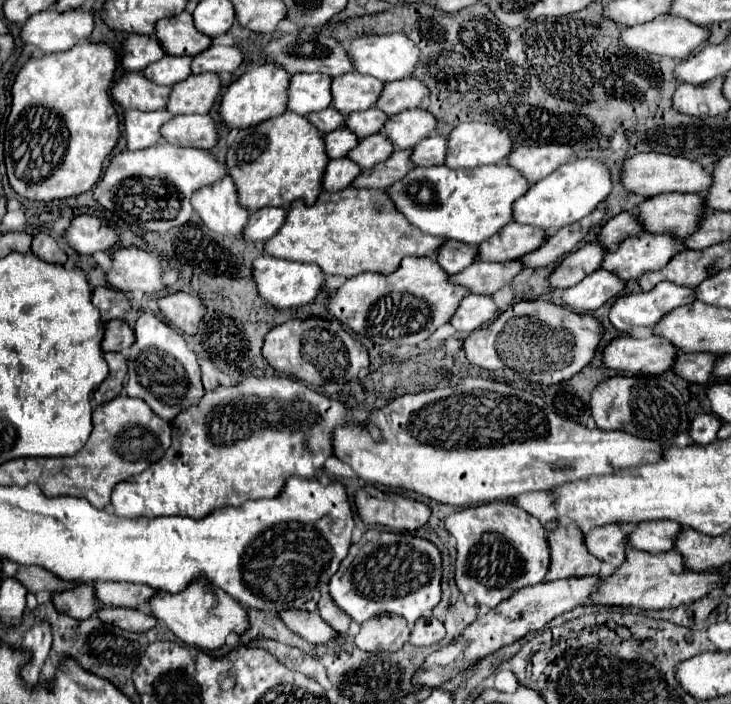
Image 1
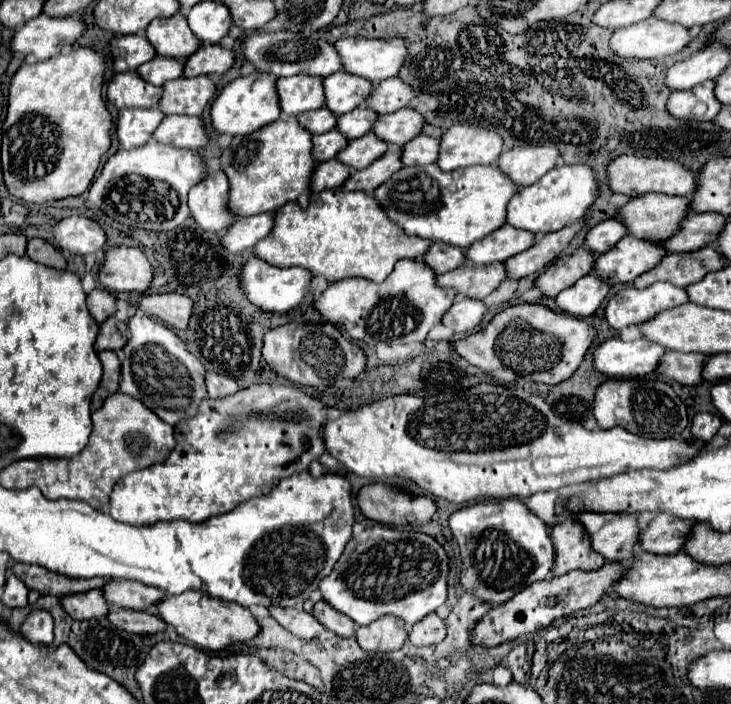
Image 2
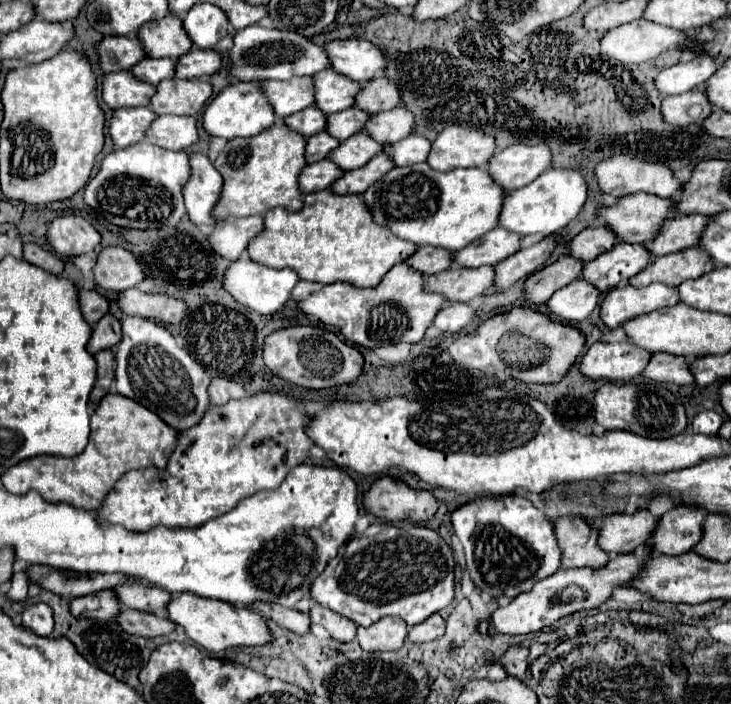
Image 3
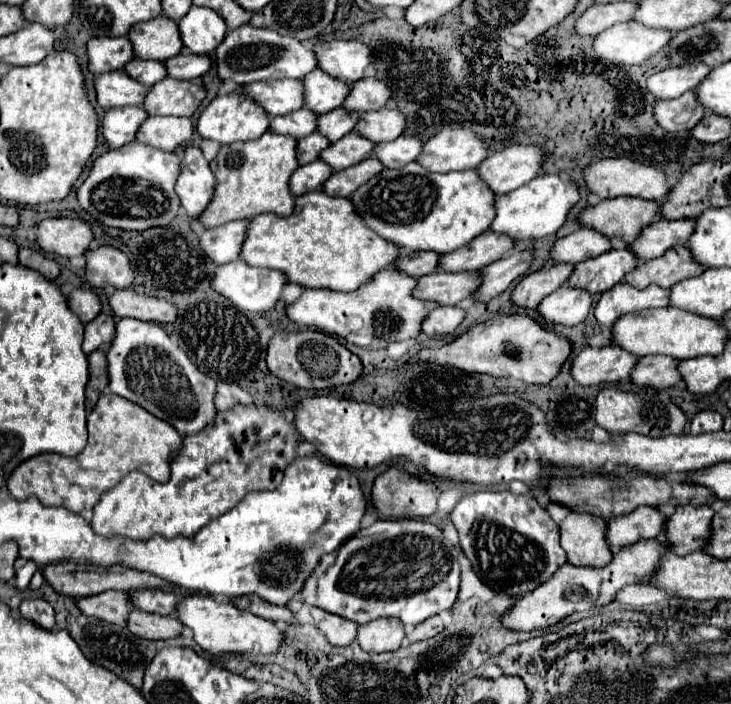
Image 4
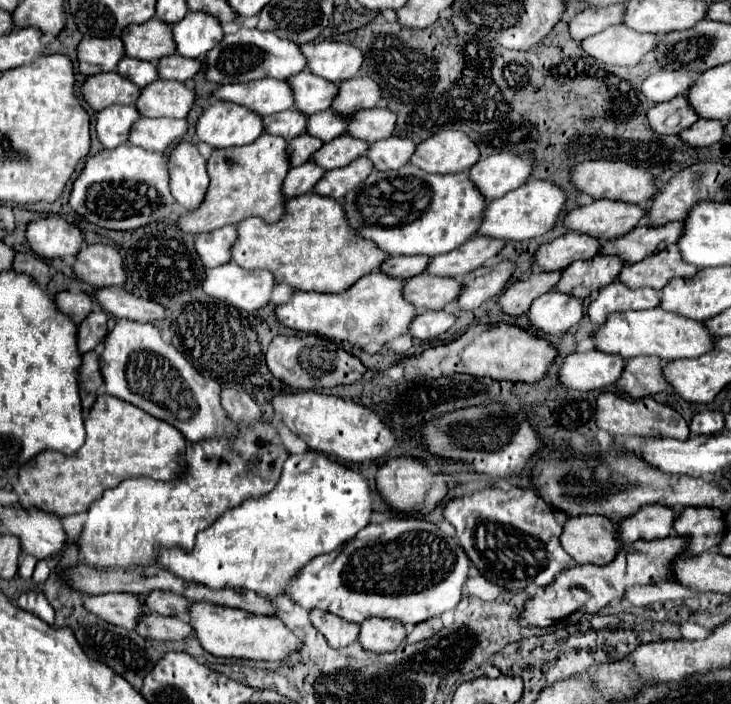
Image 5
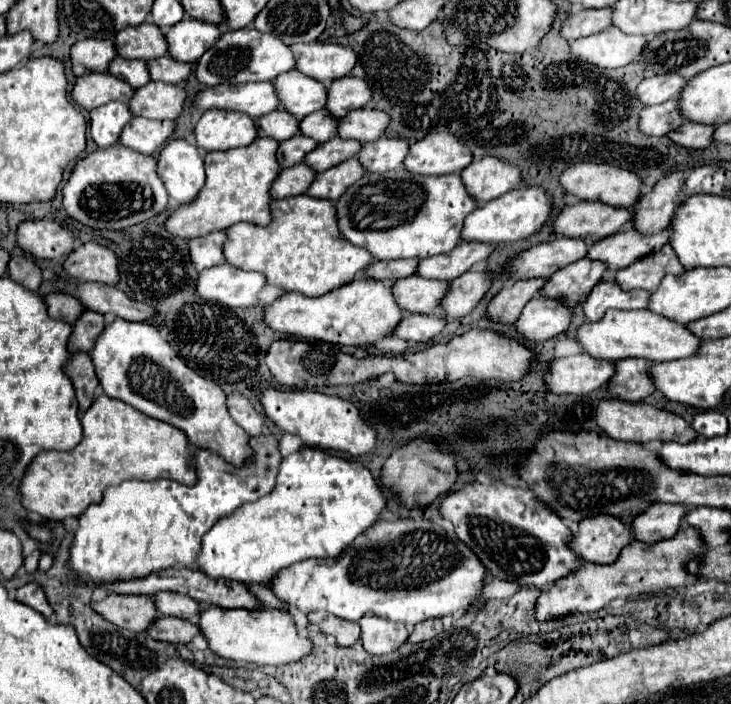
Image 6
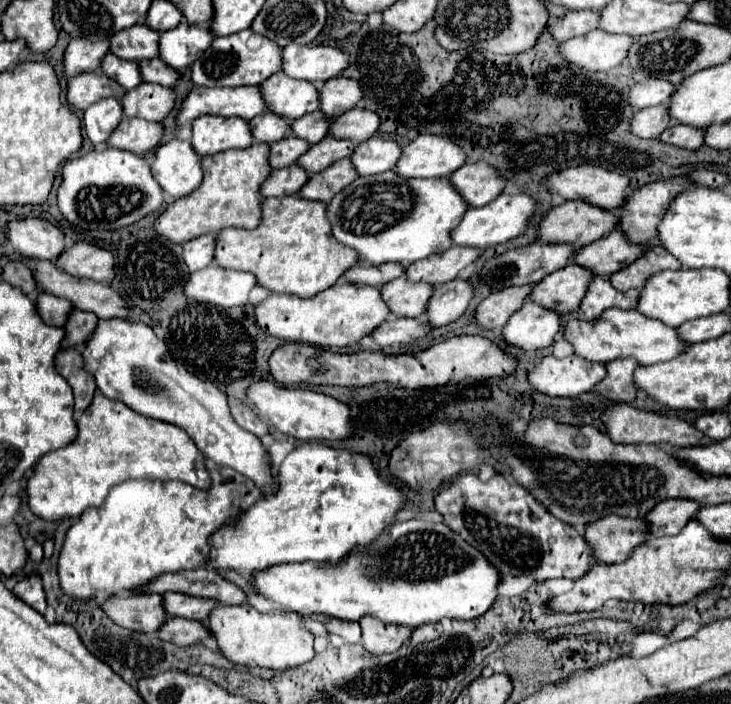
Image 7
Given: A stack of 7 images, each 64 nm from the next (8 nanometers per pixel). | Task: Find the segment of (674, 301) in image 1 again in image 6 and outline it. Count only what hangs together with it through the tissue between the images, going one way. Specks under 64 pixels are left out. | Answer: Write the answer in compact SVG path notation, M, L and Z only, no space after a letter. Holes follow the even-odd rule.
M602 280L598 282L588 298L582 304L582 310L590 322L596 322L604 316L608 308L618 308L618 310L636 310L636 308L646 308L648 292L646 290L630 290L624 292L620 290L614 282Z

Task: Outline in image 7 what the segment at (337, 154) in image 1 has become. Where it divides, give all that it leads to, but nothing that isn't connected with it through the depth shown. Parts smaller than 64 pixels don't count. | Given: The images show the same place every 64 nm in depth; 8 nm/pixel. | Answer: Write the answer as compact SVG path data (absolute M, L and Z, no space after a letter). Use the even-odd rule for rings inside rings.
M286 136L286 138L270 144L268 162L270 162L272 170L292 166L308 148L310 148L310 144L306 140L300 140L296 136Z

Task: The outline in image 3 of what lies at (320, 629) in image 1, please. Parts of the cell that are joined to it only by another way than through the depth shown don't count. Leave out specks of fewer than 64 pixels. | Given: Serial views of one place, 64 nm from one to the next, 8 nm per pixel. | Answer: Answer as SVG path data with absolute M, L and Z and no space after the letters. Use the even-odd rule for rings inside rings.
M252 602L250 608L260 610L264 616L268 616L270 620L274 620L276 624L296 632L296 634L306 634L310 628L310 618L294 608L284 608L278 604L268 604L268 602Z

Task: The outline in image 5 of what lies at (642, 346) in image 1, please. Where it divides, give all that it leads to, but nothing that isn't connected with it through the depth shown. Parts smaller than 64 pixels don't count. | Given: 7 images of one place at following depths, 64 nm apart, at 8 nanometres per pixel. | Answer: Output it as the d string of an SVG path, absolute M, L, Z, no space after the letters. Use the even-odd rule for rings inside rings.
M598 350L568 354L558 370L558 382L570 390L598 390L614 384L624 370L624 358Z

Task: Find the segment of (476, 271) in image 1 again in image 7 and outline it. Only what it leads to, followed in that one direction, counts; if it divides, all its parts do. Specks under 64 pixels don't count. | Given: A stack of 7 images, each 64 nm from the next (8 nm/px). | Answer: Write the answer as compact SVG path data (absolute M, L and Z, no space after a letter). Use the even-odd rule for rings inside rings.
M404 278L386 282L380 286L382 300L388 310L400 318L420 318L426 308L426 300L430 298L430 284L410 284Z

